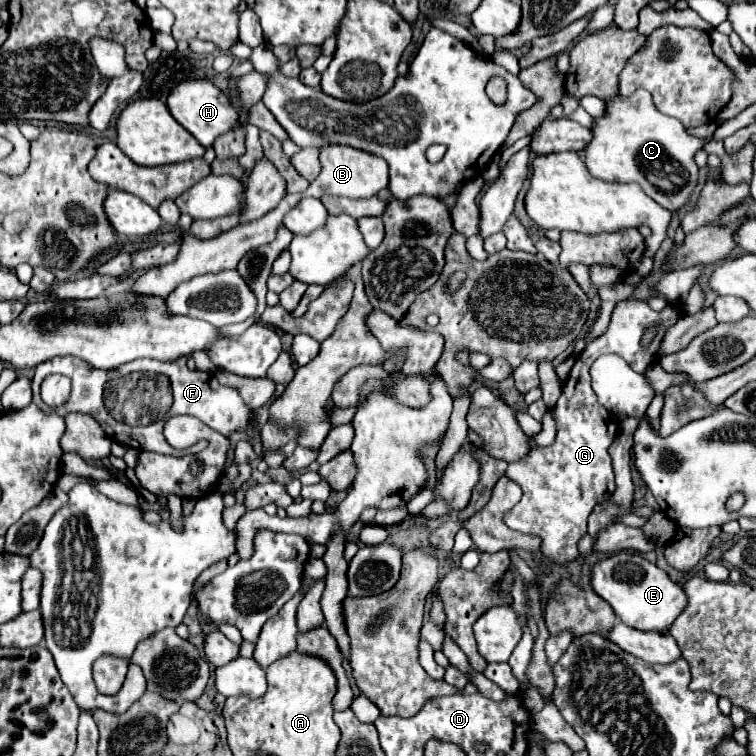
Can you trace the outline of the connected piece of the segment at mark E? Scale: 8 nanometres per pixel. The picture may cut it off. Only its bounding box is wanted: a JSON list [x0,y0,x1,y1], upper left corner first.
[590,552,686,630]

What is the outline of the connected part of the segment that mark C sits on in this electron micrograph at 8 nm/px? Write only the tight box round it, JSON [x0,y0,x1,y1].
[582,90,702,210]

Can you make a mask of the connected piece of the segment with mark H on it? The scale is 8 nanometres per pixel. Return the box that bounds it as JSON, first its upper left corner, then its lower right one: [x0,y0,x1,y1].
[166,80,238,148]

